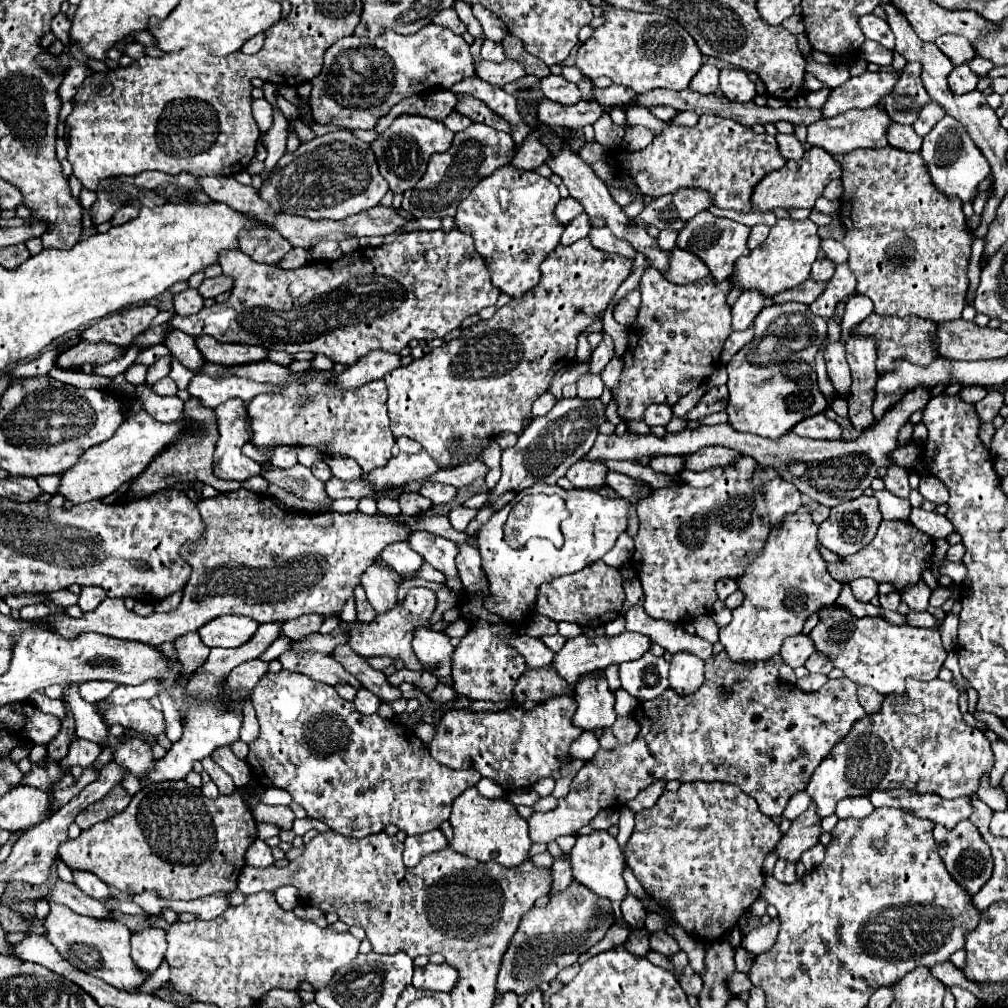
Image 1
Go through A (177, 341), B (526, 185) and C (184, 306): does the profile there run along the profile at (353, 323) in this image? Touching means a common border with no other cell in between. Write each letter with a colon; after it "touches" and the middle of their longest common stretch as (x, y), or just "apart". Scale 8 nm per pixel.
A: touches (179, 331)
B: touches (481, 257)
C: touches (189, 315)

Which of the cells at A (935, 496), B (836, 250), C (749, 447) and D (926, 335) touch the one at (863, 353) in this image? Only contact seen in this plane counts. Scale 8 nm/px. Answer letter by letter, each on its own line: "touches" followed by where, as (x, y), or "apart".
A: apart
B: apart
C: touches (869, 427)
D: touches (875, 348)

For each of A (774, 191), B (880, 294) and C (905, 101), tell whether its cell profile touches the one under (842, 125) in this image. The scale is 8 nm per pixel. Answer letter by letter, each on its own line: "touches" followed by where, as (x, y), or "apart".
A: touches (824, 150)
B: touches (863, 148)
C: touches (886, 113)

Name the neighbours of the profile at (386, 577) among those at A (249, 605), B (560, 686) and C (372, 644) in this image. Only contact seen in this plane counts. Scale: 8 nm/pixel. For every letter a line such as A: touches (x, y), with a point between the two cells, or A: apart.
A: touches (365, 571)
B: apart
C: touches (387, 611)

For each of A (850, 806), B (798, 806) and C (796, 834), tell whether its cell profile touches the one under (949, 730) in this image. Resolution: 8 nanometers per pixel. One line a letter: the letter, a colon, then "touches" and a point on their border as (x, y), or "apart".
A: touches (848, 797)
B: touches (809, 795)
C: touches (815, 810)

